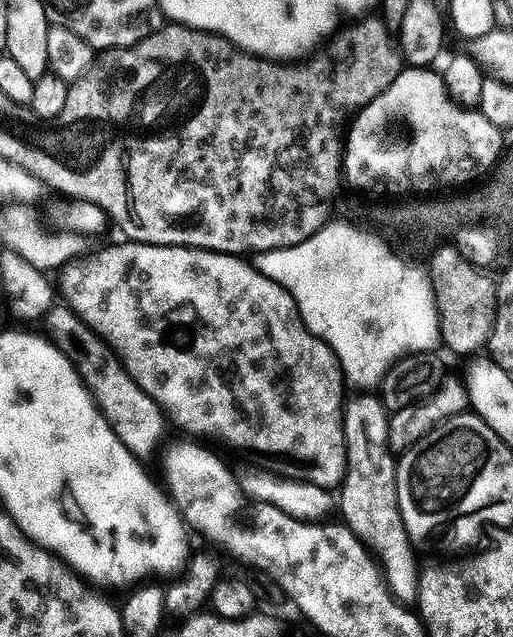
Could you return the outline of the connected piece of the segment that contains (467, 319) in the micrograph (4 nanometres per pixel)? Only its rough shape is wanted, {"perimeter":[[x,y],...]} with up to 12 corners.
{"perimeter":[[451,253],[430,262],[443,347],[487,345],[496,280]]}

